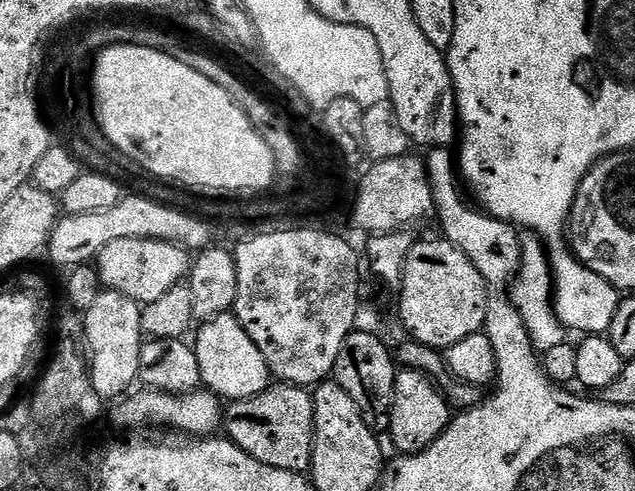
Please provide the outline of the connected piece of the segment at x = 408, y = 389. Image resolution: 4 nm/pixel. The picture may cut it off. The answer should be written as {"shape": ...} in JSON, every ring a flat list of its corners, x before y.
{"shape":[[410,368,400,369,395,375,389,427,391,442,399,449,400,455,416,454,429,448,429,444,433,444,451,423,453,407,447,401,444,391,440,387,438,390,431,382,434,381,428,375]]}

